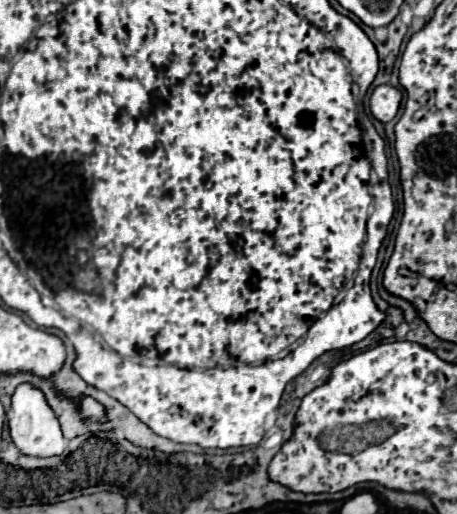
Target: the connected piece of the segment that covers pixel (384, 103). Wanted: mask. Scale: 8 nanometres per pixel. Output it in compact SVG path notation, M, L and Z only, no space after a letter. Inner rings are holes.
M390 84L376 86L370 96L370 110L376 120L386 124L398 114L400 102L402 102L402 92L398 88L394 88Z

